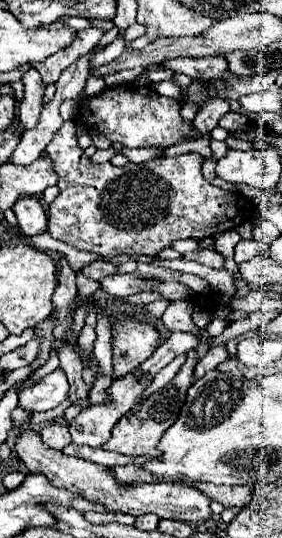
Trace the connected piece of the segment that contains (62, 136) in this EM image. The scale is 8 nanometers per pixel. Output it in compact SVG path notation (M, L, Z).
M65 121L47 145L47 153L53 161L53 169L59 175L59 197L49 205L47 231L79 251L89 251L105 259L115 259L119 255L147 255L157 257L159 251L171 247L177 239L205 239L215 237L223 231L231 231L247 219L247 209L251 215L255 207L237 193L223 191L209 183L201 173L203 157L197 153L185 153L169 159L153 159L145 163L127 163L125 167L115 167L111 163L93 163L77 143L77 133L73 121Z

